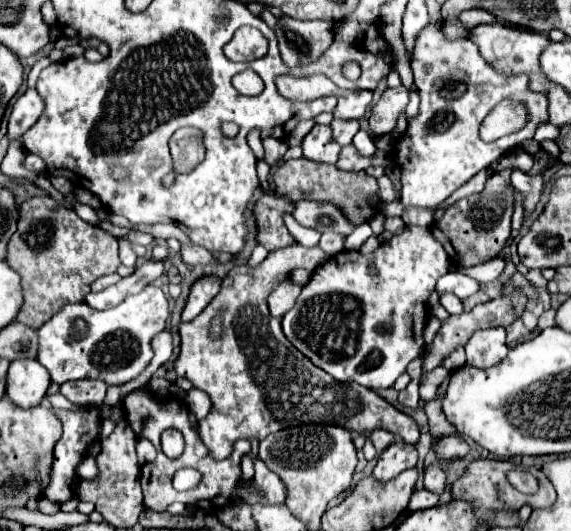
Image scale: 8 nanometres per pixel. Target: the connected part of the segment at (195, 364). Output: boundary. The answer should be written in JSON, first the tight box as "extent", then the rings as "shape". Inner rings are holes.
{"extent":[174,244,420,460],"shape":[[[292,244],[292,246],[278,248],[278,250],[270,252],[266,256],[266,260],[260,262],[256,268],[250,268],[246,264],[234,266],[228,272],[228,276],[222,280],[220,292],[202,310],[202,314],[198,314],[190,322],[180,324],[182,350],[180,350],[178,360],[174,362],[174,370],[178,376],[188,378],[198,390],[206,392],[212,400],[212,410],[204,420],[198,422],[198,432],[200,432],[200,438],[204,440],[204,444],[208,446],[210,454],[214,454],[214,458],[218,458],[218,460],[226,458],[230,454],[232,444],[240,438],[256,436],[258,440],[264,440],[272,432],[278,432],[288,426],[306,424],[306,422],[336,424],[336,426],[342,426],[348,430],[358,430],[358,432],[372,432],[376,428],[384,428],[384,430],[396,434],[398,438],[402,438],[404,442],[416,444],[420,430],[418,430],[418,424],[414,422],[414,418],[396,410],[390,402],[386,402],[374,390],[368,390],[368,388],[354,384],[354,382],[344,384],[344,382],[330,378],[330,374],[326,374],[324,370],[314,366],[310,360],[306,360],[306,356],[302,356],[302,352],[298,352],[286,340],[280,320],[272,318],[268,312],[266,298],[278,288],[280,282],[284,282],[288,278],[288,274],[294,268],[314,270],[326,258],[328,256],[320,248],[304,248],[300,244]],[[218,308],[226,308],[224,332],[222,332],[222,340],[210,340],[208,326],[210,326],[210,320],[214,318],[214,312],[218,312]]]}

